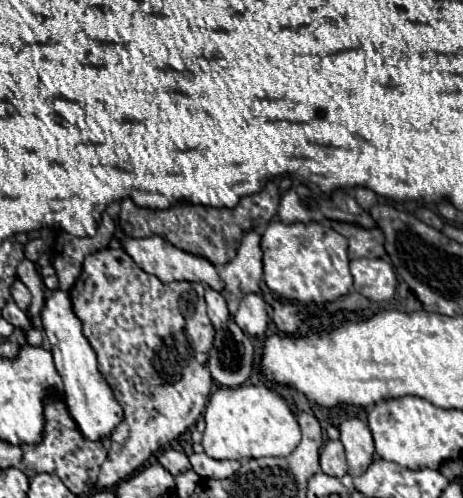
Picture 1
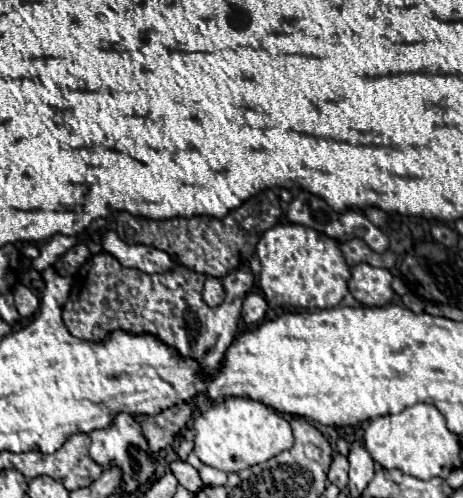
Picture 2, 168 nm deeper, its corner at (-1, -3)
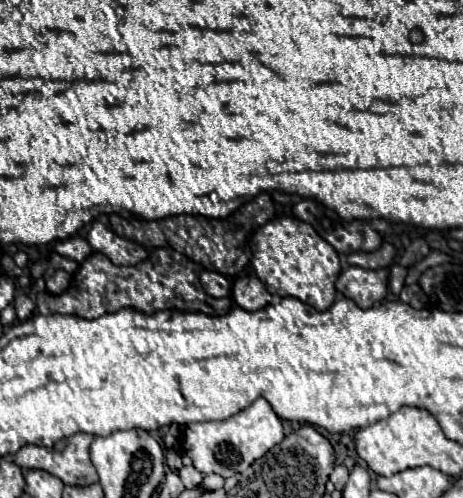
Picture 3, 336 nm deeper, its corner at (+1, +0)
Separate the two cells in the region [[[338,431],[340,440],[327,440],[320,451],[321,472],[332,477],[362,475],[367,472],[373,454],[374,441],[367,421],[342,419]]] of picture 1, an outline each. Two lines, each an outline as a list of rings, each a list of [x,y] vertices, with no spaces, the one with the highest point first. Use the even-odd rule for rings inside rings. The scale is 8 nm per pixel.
[[[353,417],[353,419],[342,419],[338,431],[340,432],[340,441],[346,451],[346,460],[349,467],[348,474],[352,476],[362,475],[367,472],[373,454],[375,453],[374,441],[367,421],[363,423]]]
[[[327,440],[320,451],[321,472],[332,477],[348,474],[346,451],[340,440]]]

